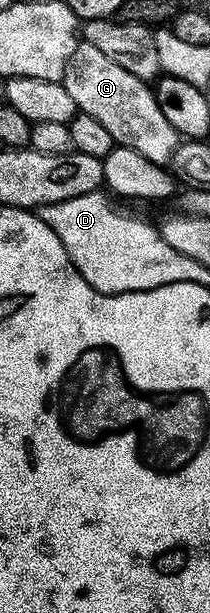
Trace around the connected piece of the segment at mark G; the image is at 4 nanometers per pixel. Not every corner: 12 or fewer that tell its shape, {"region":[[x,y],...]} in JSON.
{"region":[[84,41],[61,81],[118,146],[170,164],[155,92]]}

